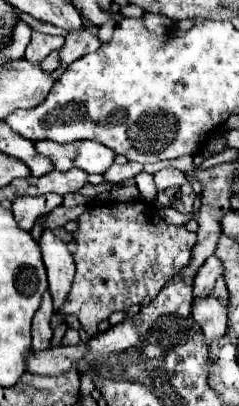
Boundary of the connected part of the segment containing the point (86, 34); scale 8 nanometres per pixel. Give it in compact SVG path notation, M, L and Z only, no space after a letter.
M84 28L80 32L68 32L66 44L60 48L60 62L68 66L74 60L82 58L84 54L98 50L100 46L102 46L100 38L96 34L92 34L88 28Z

